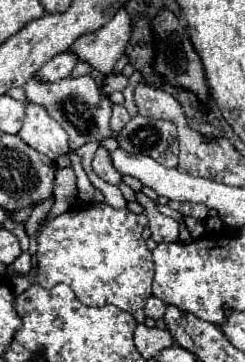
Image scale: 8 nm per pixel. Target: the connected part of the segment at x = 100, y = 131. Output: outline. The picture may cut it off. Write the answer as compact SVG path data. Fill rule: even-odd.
M90 74L78 76L78 78L68 76L58 82L42 82L38 78L30 78L30 82L26 82L24 86L24 92L28 102L34 102L46 108L50 118L54 118L68 132L72 150L78 150L86 142L96 142L96 140L114 136L108 126L112 104L104 94L100 94L100 88Z

